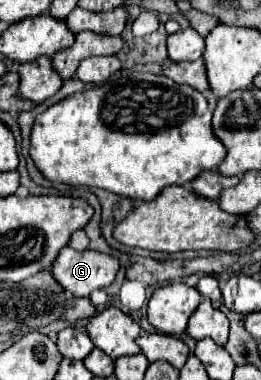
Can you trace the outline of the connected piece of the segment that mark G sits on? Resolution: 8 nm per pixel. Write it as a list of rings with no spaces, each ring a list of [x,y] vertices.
[[[66,245],[52,265],[52,273],[58,283],[78,295],[88,297],[94,289],[108,287],[120,269],[120,261],[114,255],[94,249],[76,251]]]

